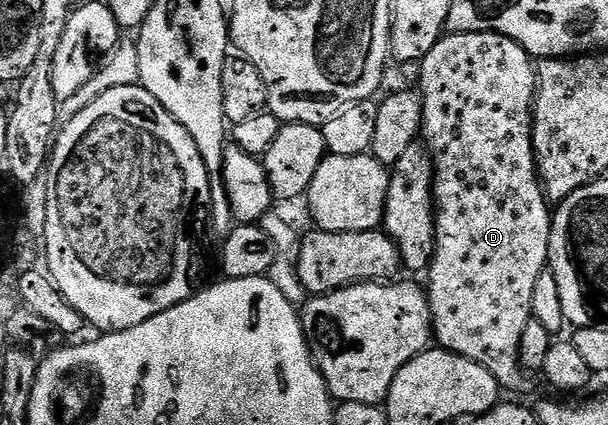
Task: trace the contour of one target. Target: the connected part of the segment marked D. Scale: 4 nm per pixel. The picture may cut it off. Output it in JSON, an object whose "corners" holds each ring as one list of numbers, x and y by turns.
{"corners":[[471,30,467,34,444,33,439,43,425,55,419,70,417,89,423,97,422,141,435,160,435,255,426,271,425,289,431,305,431,329,433,338,442,349,450,354,461,356,465,360,473,360,473,364,481,364,499,381,500,387,507,390,523,390,527,386,528,371,519,362,521,352,521,336,525,333,525,324,531,319,533,308,533,288,537,288,537,280,541,280,549,263,549,236,551,235,552,207,544,191,539,177,539,165,535,163,535,145,531,123,535,108,535,96,541,83,536,63,521,44,509,40,509,36,501,36,490,30]]}

